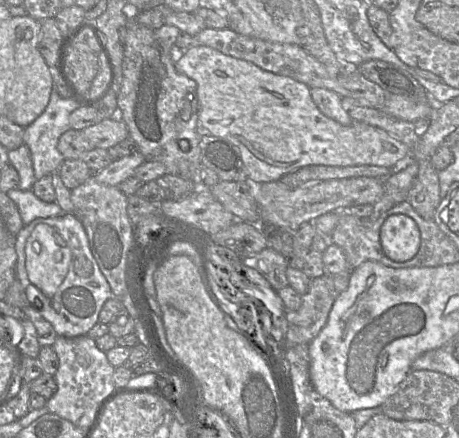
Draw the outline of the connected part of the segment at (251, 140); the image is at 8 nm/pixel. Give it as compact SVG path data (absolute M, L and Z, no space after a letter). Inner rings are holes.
M205 45L192 46L175 62L176 69L197 83L200 131L222 137L239 149L240 158L252 184L280 180L307 166L381 166L398 169L411 157L407 145L388 132L362 122L344 126L325 116L314 103L306 84L275 74L255 64L225 55Z

